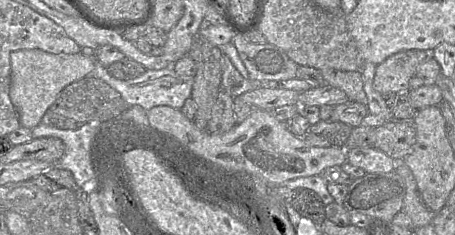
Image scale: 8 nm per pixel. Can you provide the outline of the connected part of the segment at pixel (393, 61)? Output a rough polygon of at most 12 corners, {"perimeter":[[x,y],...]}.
{"perimeter":[[404,50],[376,66],[382,95],[410,90],[418,65],[430,55]]}

